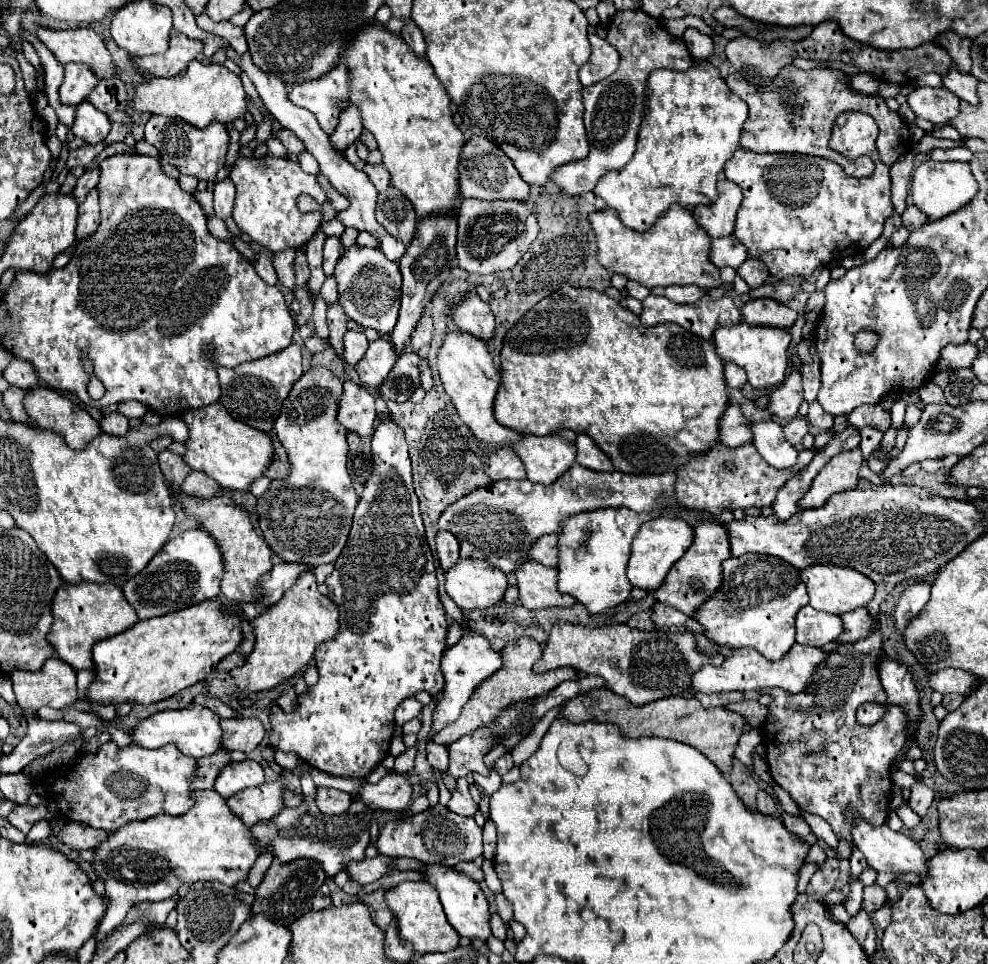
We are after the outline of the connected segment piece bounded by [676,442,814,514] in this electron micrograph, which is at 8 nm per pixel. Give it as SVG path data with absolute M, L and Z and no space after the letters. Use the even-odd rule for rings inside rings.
M714 444L714 448L710 448L710 452L706 452L704 456L696 456L692 458L690 464L686 464L684 468L680 468L678 480L676 480L676 496L678 502L692 508L692 510L704 510L704 512L712 512L712 514L720 514L724 510L746 510L746 508L768 508L778 490L792 478L796 476L804 466L808 466L814 458L814 450L804 450L798 456L798 462L792 468L786 470L778 470L772 468L758 452L754 444L744 444L738 448L726 448L724 444ZM724 464L736 464L734 470L726 472L722 466Z

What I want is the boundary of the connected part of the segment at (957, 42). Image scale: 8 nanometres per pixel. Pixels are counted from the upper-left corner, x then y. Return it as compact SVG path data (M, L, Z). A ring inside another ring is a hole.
M944 32L938 40L936 40L942 48L948 50L948 54L952 56L956 68L964 74L970 72L972 68L972 56L970 56L970 46L972 42L968 38L962 38L958 36L956 32Z

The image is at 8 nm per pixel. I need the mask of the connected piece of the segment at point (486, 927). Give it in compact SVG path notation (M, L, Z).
M440 864L428 866L426 876L428 876L428 882L438 890L440 902L442 902L444 912L448 916L448 922L454 926L454 930L464 938L488 942L488 938L492 936L490 912L488 912L488 900L484 896L484 892L480 890L480 886L474 880L470 880L468 876L458 874L452 868L446 868L446 866L440 866Z

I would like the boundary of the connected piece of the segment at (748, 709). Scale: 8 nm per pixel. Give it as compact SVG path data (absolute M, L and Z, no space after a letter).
M744 700L744 702L738 702L738 704L728 704L726 708L744 716L748 726L754 726L754 728L760 728L764 724L764 720L768 718L768 706L762 706L760 702Z

